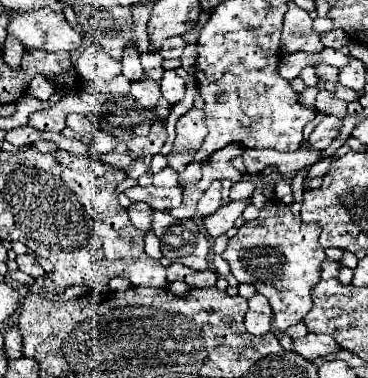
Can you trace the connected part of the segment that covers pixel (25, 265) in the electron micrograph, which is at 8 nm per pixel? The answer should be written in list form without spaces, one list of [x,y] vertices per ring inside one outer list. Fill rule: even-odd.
[[[18,255],[16,257],[16,263],[18,263],[18,269],[20,271],[24,271],[24,273],[28,273],[28,275],[32,275],[34,279],[36,277],[42,277],[46,271],[42,269],[42,265],[36,261],[36,257],[34,255]]]

